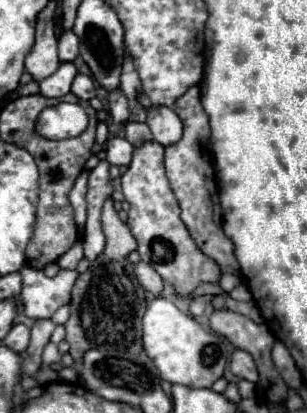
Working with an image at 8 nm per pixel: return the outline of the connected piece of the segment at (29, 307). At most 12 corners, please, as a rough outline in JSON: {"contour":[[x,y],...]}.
{"contour":[[20,270],[26,316],[52,318],[70,302],[78,278],[60,270],[54,278],[42,270]]}

